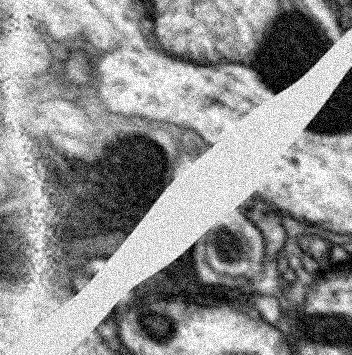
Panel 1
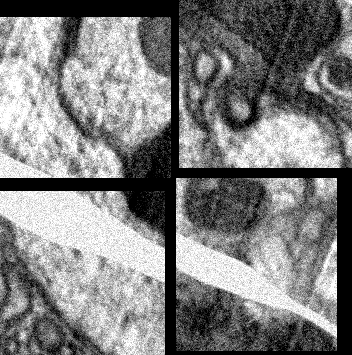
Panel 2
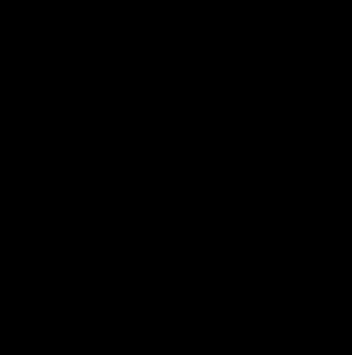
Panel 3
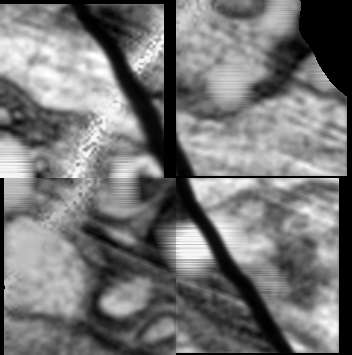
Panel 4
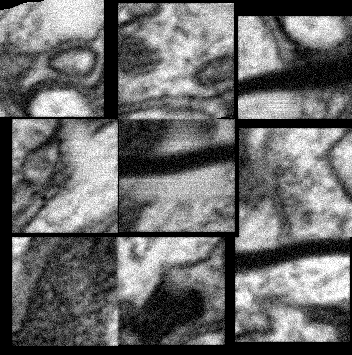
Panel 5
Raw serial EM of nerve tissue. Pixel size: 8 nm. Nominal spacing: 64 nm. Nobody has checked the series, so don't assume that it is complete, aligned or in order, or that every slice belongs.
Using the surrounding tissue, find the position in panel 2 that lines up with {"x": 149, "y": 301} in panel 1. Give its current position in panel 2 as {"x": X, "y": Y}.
{"x": 246, "y": 86}

